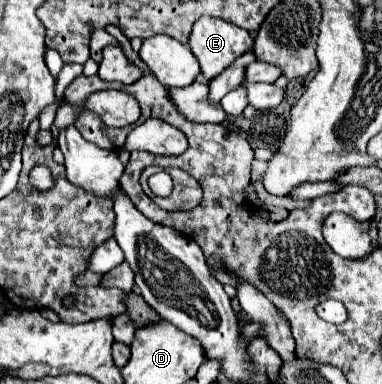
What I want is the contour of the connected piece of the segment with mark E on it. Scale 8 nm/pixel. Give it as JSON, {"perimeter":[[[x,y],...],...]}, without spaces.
{"perimeter":[[[200,17],[194,27],[192,27],[192,33],[190,33],[190,39],[188,39],[188,45],[192,49],[192,53],[196,55],[200,67],[202,67],[202,75],[204,79],[212,79],[214,75],[222,73],[228,65],[232,65],[238,55],[242,53],[248,53],[252,49],[252,37],[246,29],[238,27],[238,25],[230,25],[228,21],[224,19],[216,19],[216,17]]]}

